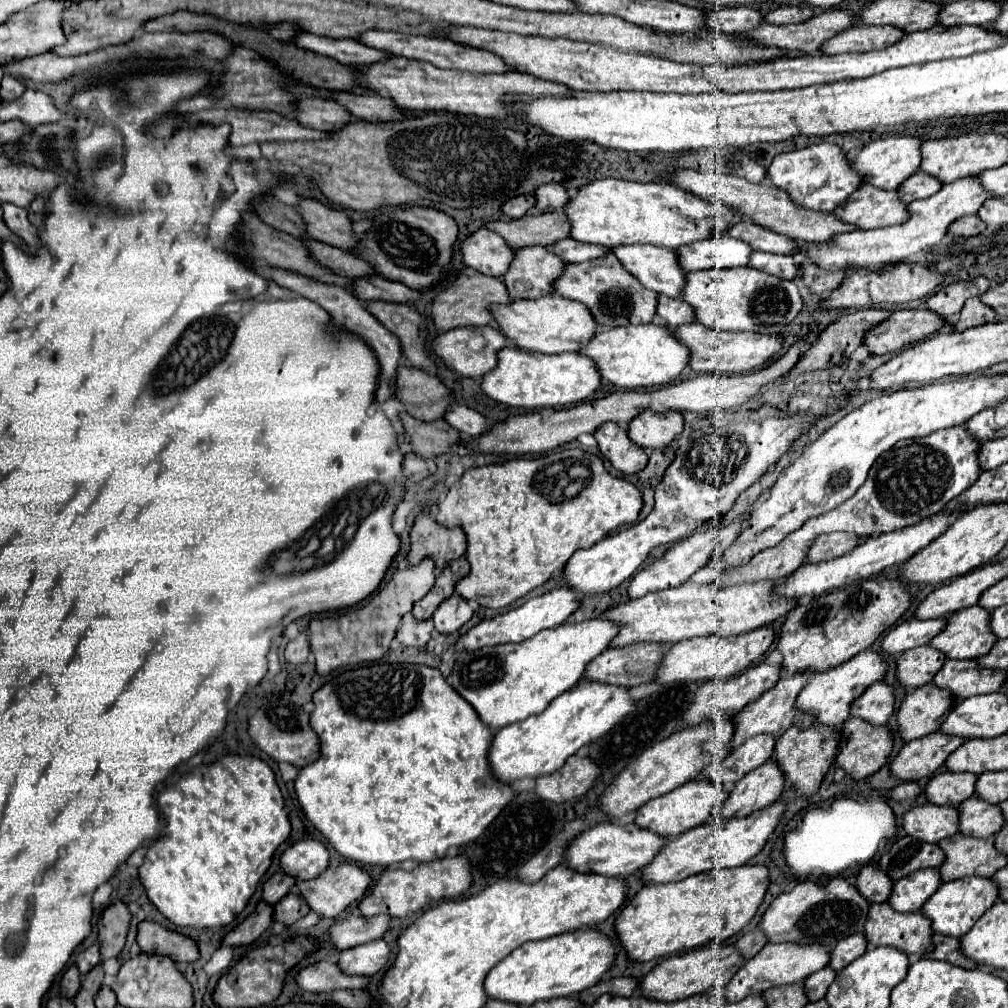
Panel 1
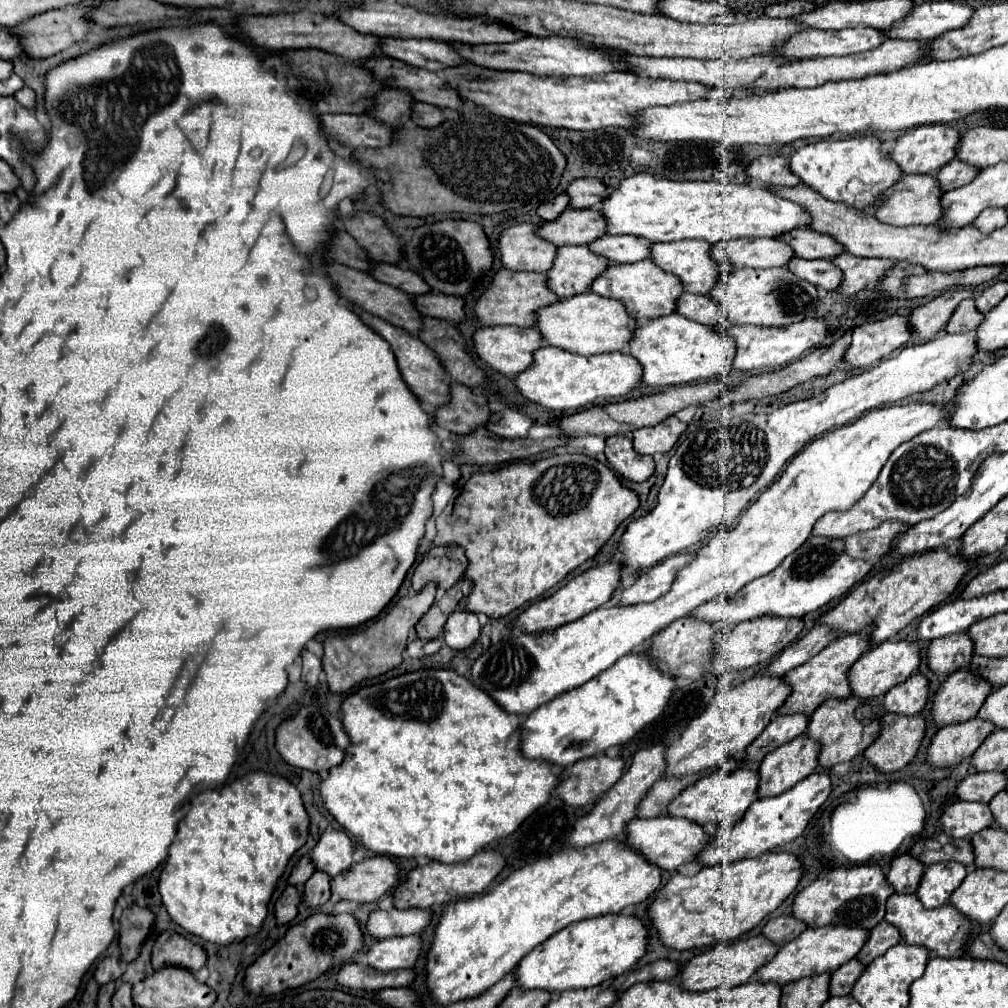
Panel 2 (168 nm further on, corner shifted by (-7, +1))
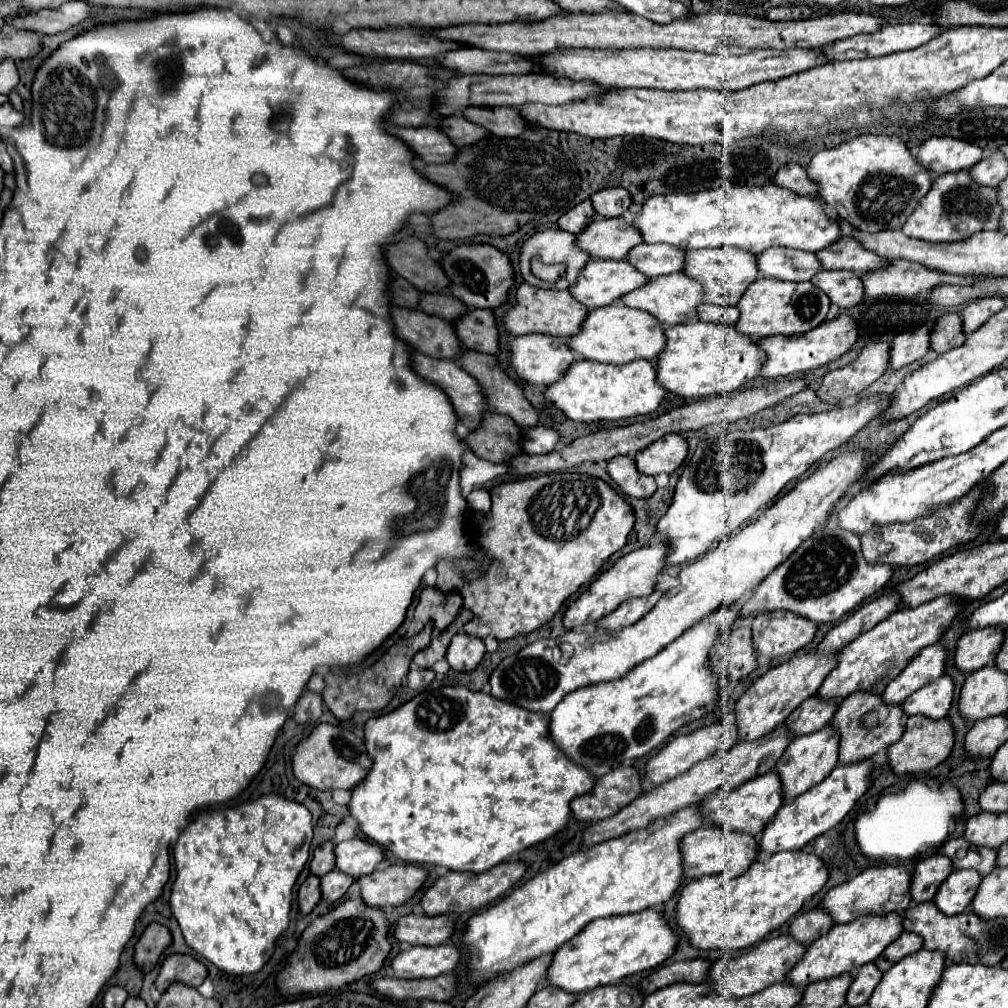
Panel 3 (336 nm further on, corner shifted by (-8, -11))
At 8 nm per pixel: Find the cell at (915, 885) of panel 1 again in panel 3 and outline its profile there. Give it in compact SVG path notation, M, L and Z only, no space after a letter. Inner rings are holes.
M954 870L948 876L948 880L940 886L934 898L934 904L948 916L960 914L974 900L974 894L980 882L982 882L982 876L974 870Z

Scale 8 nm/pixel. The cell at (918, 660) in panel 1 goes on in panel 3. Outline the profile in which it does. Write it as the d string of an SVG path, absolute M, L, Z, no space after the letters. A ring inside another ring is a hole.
M990 626L990 628L976 628L966 632L956 646L956 666L962 672L974 672L990 662L998 654L1002 646L1004 626Z

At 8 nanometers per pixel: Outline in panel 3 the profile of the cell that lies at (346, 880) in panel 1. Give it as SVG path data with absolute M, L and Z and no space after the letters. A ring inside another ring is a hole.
M392 864L386 870L376 870L370 876L358 878L360 894L368 906L398 906L410 900L428 880L422 866Z

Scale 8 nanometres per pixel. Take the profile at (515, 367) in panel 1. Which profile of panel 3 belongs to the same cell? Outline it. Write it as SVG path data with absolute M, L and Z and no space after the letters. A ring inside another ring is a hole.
M580 360L570 366L564 378L546 388L546 398L568 418L578 422L616 422L638 414L652 414L658 410L666 394L666 388L662 388L656 380L656 360L634 360L626 366Z

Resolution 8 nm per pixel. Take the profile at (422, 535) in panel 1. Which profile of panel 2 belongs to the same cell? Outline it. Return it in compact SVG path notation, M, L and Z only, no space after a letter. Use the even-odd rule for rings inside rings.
M431 546L431 550L427 554L423 554L421 558L421 564L415 566L415 572L413 572L413 590L419 592L427 582L435 582L437 586L441 588L451 588L465 572L467 568L467 556L465 556L465 550L461 546Z

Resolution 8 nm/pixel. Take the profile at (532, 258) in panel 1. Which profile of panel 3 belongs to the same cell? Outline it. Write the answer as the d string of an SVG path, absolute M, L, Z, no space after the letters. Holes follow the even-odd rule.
M590 260L582 270L578 282L572 286L572 294L588 310L598 306L610 306L624 294L644 286L648 276L638 272L626 260Z

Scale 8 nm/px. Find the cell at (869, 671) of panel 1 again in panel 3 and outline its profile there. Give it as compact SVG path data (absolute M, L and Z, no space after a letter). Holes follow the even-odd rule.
M942 644L924 648L916 658L910 660L906 670L902 670L884 690L882 698L886 704L902 704L910 694L940 678L946 670L948 650Z

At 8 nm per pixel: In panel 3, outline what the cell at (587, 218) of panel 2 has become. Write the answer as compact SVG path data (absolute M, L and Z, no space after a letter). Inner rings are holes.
M596 218L586 232L578 234L578 246L592 258L622 260L642 242L642 234L622 218Z

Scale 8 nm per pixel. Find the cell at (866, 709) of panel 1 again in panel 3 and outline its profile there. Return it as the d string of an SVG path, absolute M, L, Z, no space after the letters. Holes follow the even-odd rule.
M940 676L938 680L926 684L924 688L908 696L902 708L908 716L924 714L928 718L938 720L938 718L946 718L952 700L954 700L954 680L950 676Z

